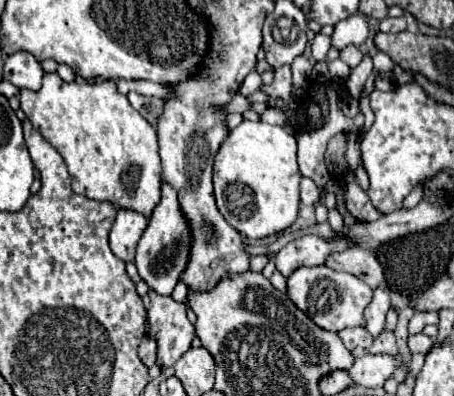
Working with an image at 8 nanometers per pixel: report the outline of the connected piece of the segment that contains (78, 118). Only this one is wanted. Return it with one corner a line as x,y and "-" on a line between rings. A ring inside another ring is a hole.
46,72
40,90
20,90
20,108
64,158
76,194
110,200
120,208
136,208
144,216
152,214
162,184
158,136
118,92
114,80
64,82
56,72

